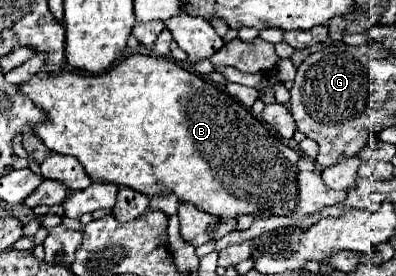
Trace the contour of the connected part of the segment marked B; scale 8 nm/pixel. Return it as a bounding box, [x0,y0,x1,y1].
[21,55,301,217]

